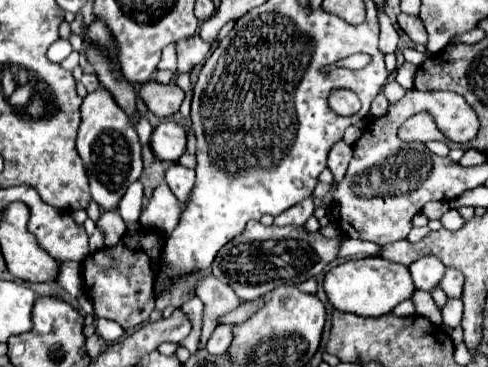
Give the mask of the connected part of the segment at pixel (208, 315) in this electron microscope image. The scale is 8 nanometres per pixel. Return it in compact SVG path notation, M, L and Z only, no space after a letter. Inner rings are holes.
M214 276L204 278L198 284L196 296L202 300L204 304L204 318L202 318L202 334L200 334L200 344L198 350L206 348L208 338L214 334L216 326L220 324L218 318L232 312L234 308L240 306L240 298L236 296L236 292L232 290L232 286L220 282Z

